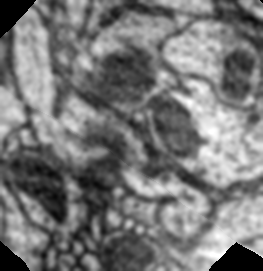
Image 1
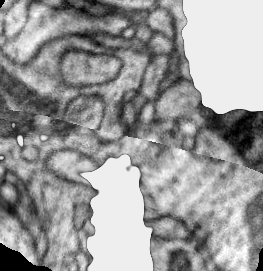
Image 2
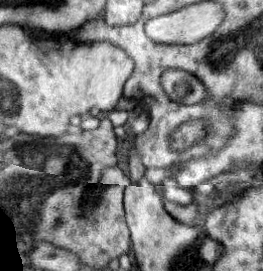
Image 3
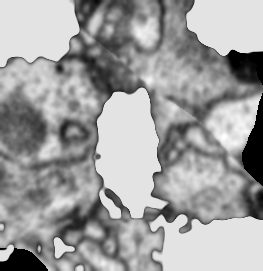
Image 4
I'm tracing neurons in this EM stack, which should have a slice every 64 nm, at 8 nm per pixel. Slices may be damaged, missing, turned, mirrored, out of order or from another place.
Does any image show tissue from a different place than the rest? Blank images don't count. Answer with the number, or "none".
1

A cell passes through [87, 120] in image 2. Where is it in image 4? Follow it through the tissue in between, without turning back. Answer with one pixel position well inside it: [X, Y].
[24, 105]

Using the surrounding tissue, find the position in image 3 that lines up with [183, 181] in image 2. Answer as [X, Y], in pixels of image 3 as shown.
[93, 84]

